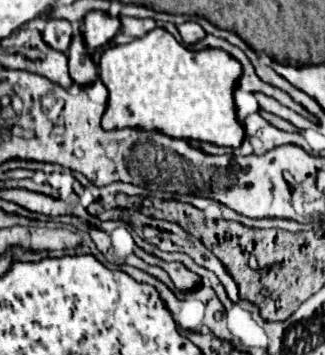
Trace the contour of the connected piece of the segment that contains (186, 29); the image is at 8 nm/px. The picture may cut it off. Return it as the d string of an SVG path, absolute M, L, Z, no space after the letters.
M186 21L186 23L178 25L178 31L180 31L184 43L188 43L188 45L192 45L192 43L196 43L196 41L206 37L206 31L196 21Z

